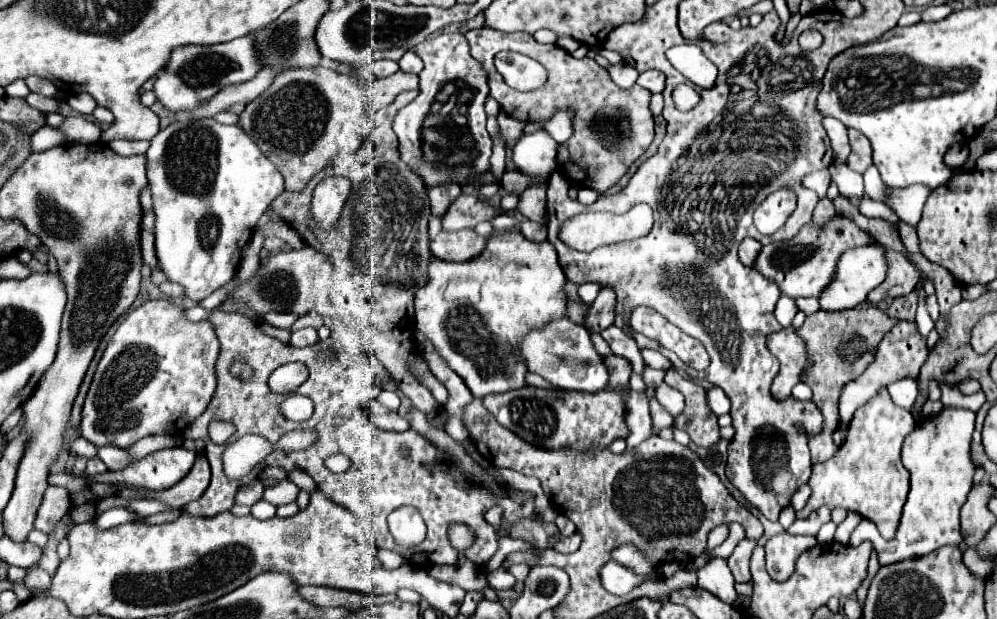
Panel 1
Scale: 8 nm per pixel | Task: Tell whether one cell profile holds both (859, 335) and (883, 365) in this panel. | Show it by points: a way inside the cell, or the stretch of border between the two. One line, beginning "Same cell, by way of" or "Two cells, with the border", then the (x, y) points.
Two cells, with the border (839, 427), (838, 400), (840, 399), (842, 388), (869, 368), (869, 365), (874, 361), (879, 343), (898, 323), (898, 320)

